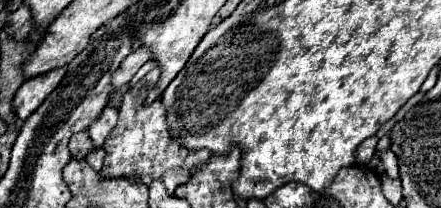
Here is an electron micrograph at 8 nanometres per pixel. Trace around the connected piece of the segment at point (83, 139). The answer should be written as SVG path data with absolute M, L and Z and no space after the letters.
M78 133L78 135L74 135L70 139L70 151L72 151L74 157L86 159L88 153L94 151L94 145L92 145L92 141L90 141L90 137L86 133Z

